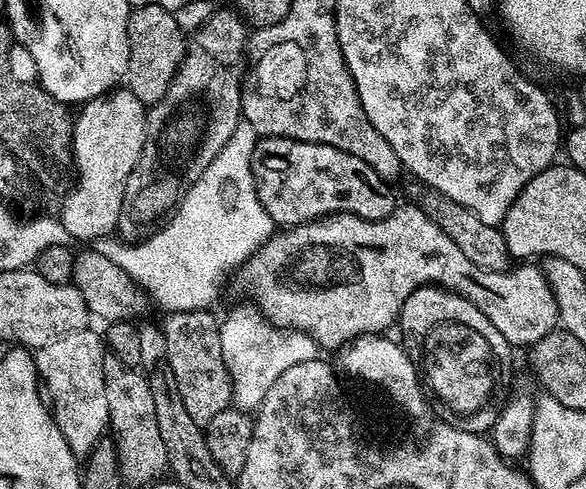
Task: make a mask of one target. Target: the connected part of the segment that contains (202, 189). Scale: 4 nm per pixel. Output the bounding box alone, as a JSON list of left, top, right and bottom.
[98,119,274,314]

